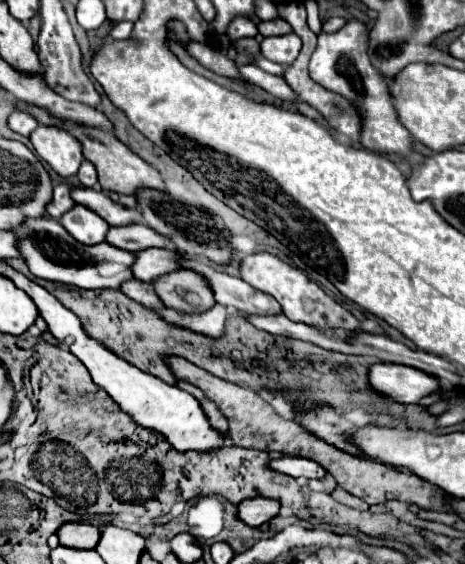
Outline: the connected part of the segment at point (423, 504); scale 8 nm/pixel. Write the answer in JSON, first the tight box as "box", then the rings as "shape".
{"box":[168,358,448,510],"shape":[[[174,358],[168,360],[172,372],[180,378],[186,380],[194,386],[198,386],[210,400],[214,400],[218,404],[218,408],[222,410],[222,414],[228,418],[230,422],[230,440],[236,446],[242,448],[254,448],[254,450],[274,450],[280,454],[288,454],[288,456],[300,456],[300,458],[308,458],[318,462],[322,468],[326,468],[326,472],[330,472],[336,482],[350,494],[358,496],[360,500],[364,500],[366,504],[382,504],[386,500],[400,500],[400,502],[408,502],[408,504],[416,504],[420,508],[436,508],[436,510],[448,510],[446,506],[446,492],[438,490],[432,484],[426,484],[424,480],[420,480],[414,474],[404,474],[404,472],[396,472],[392,466],[382,464],[382,462],[374,462],[374,460],[366,460],[360,456],[352,456],[346,454],[342,450],[338,450],[336,446],[320,440],[316,434],[312,434],[310,430],[306,430],[304,426],[300,426],[294,420],[284,420],[280,418],[274,408],[262,398],[258,396],[254,390],[250,388],[240,388],[236,384],[224,382],[216,376],[210,376],[210,372],[200,370],[198,366],[190,364],[188,360],[182,358]]]}

